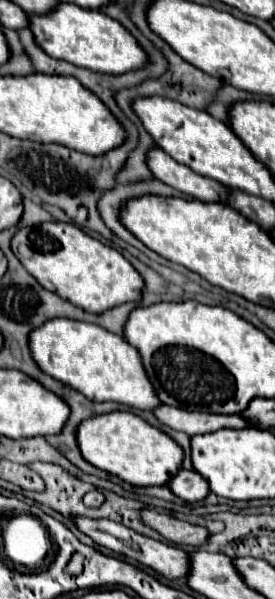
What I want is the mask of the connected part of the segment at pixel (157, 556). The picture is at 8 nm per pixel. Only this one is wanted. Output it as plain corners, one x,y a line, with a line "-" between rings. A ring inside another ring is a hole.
73,515
71,517
73,523
77,525
79,531
83,531
85,535
89,535
97,545
101,547
107,547
119,555
125,555
129,559
135,559
137,563
145,565
145,567
151,567
153,571
157,571
159,575
167,577
167,579
183,579
187,575
187,553
183,549
177,549
177,547
171,547
171,545
165,545
161,541
155,541
151,537
145,537
117,521
109,521
109,519
87,519
87,517
81,517
81,515

